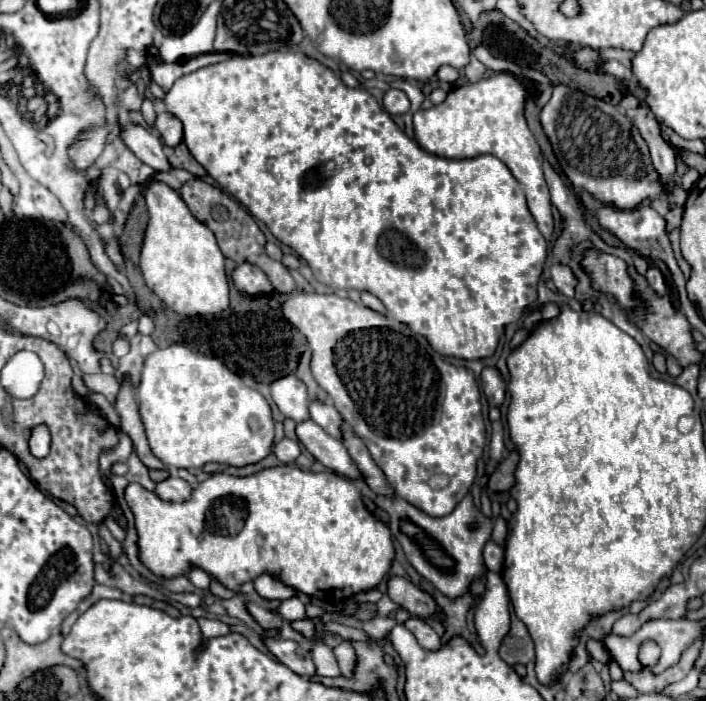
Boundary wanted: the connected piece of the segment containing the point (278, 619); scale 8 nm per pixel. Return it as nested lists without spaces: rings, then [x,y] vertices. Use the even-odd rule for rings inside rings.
[[[247,603],[247,609],[259,621],[259,625],[263,629],[279,629],[281,623],[283,623],[283,617],[279,613],[269,611],[269,609],[263,609],[263,607],[255,605],[255,603]]]

